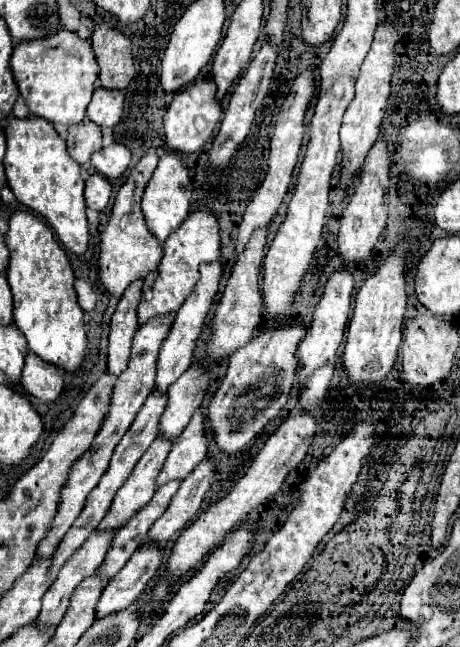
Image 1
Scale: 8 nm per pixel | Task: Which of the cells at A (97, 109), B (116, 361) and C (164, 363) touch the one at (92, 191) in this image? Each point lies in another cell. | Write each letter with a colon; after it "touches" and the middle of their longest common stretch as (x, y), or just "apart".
A: apart
B: apart
C: apart

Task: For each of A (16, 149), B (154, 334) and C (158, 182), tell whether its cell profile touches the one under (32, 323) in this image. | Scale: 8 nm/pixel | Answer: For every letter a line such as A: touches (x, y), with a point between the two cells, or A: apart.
A: touches (51, 228)
B: apart
C: apart

